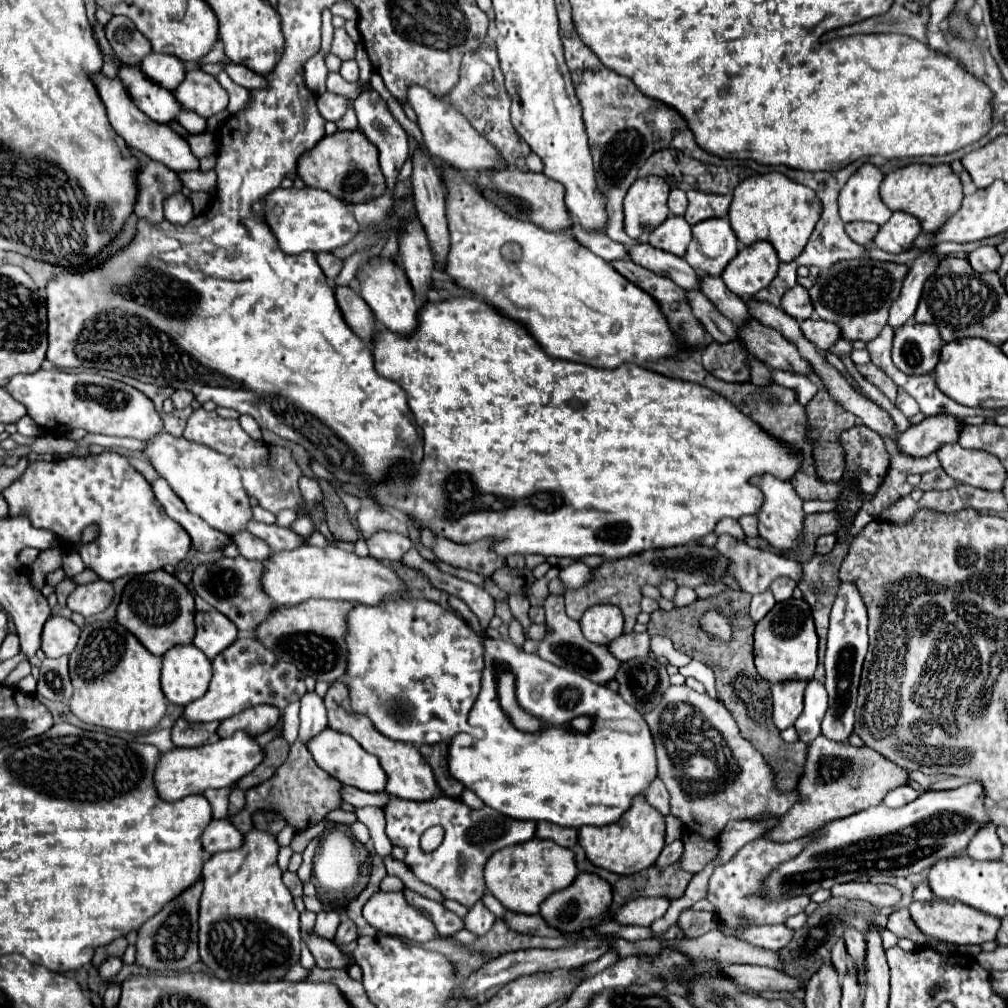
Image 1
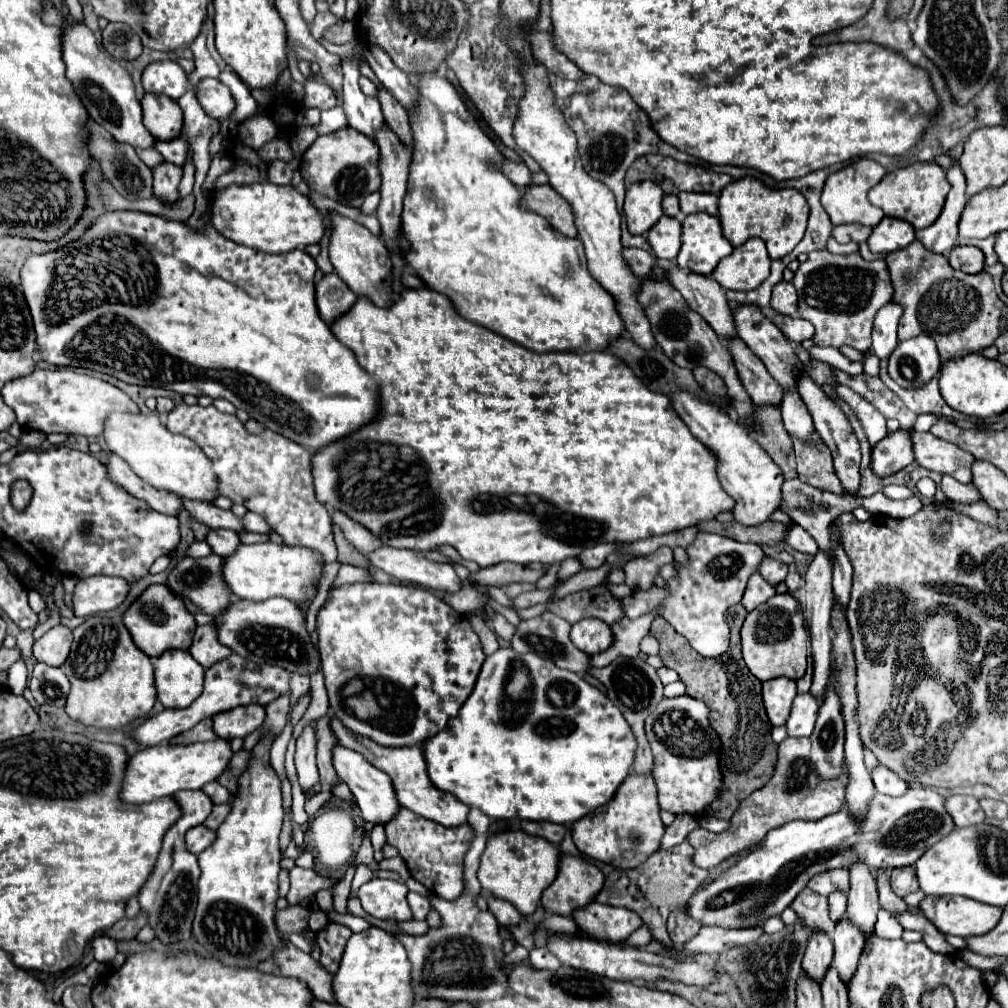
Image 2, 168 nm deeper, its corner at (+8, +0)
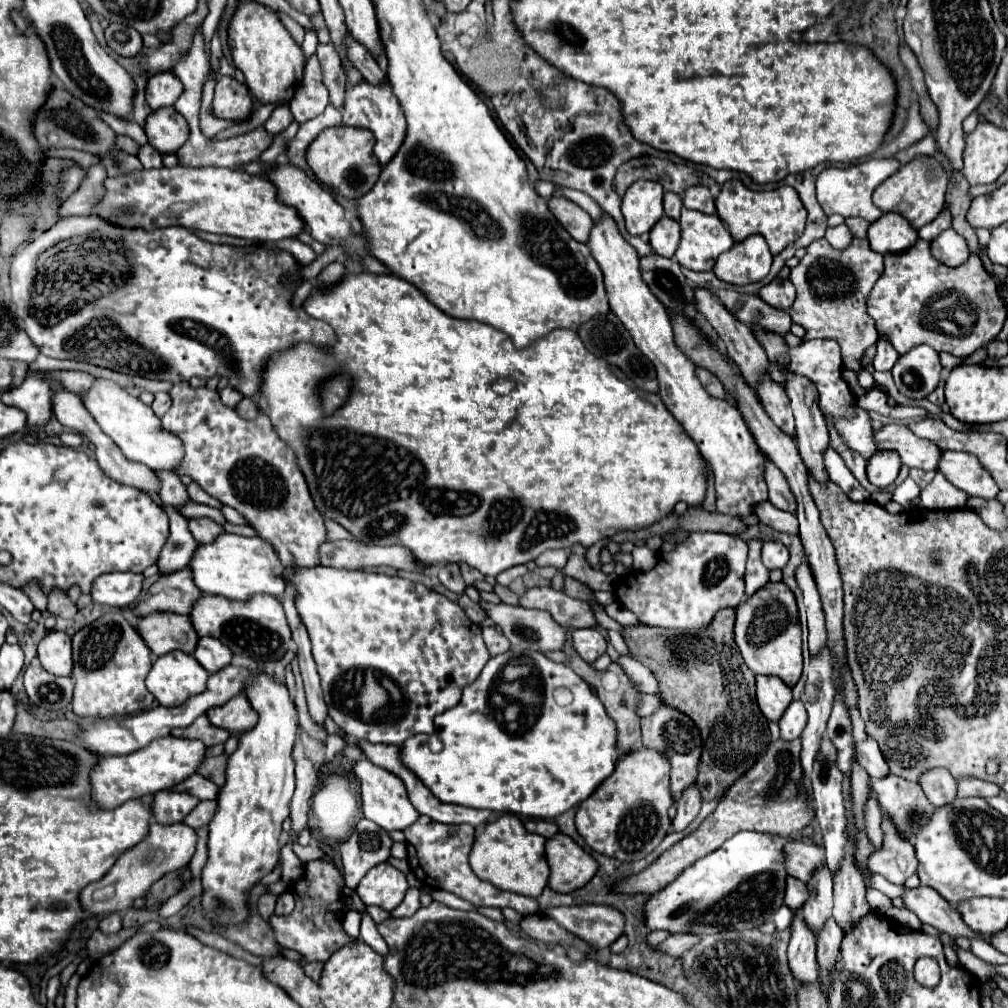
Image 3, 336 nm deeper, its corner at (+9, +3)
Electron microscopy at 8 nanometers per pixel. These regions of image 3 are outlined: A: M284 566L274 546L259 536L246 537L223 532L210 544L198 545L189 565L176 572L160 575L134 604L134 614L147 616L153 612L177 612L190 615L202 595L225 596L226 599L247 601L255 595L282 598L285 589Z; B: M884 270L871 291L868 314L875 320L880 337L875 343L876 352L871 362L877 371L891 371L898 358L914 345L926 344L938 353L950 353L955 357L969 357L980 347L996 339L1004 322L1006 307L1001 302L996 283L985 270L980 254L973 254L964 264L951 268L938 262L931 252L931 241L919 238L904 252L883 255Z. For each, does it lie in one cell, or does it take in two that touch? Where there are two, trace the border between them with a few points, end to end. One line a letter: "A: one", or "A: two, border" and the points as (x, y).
A: two, border (189, 564), (192, 579), (203, 594)
B: two, border (880, 336), (884, 336), (900, 354)

